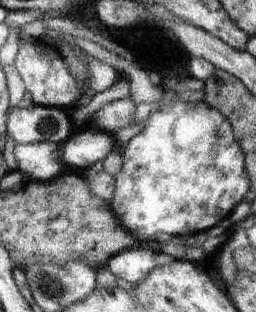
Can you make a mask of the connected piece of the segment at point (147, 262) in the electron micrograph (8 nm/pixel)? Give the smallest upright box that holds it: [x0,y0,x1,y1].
[107,246,158,285]

